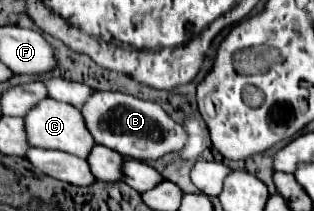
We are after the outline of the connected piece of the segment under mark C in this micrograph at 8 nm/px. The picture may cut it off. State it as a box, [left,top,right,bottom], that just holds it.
[23,97,95,159]

